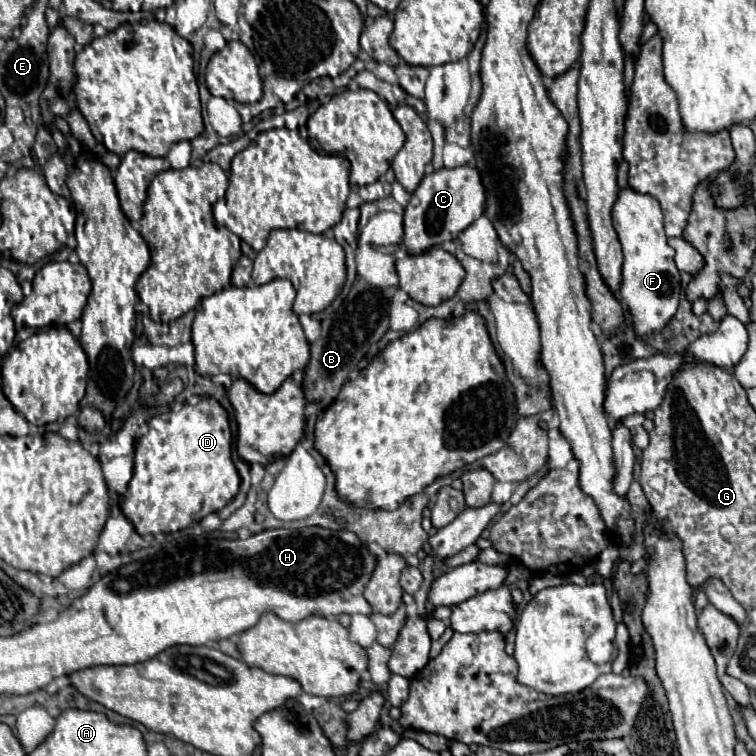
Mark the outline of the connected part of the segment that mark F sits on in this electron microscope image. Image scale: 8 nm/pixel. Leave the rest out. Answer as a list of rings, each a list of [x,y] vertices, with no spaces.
[[[625,187],[617,195],[611,217],[625,257],[623,285],[617,293],[619,301],[627,303],[637,335],[655,333],[675,315],[681,293],[681,279],[673,261],[675,251],[667,245],[667,235],[663,229],[663,211],[655,197]]]

